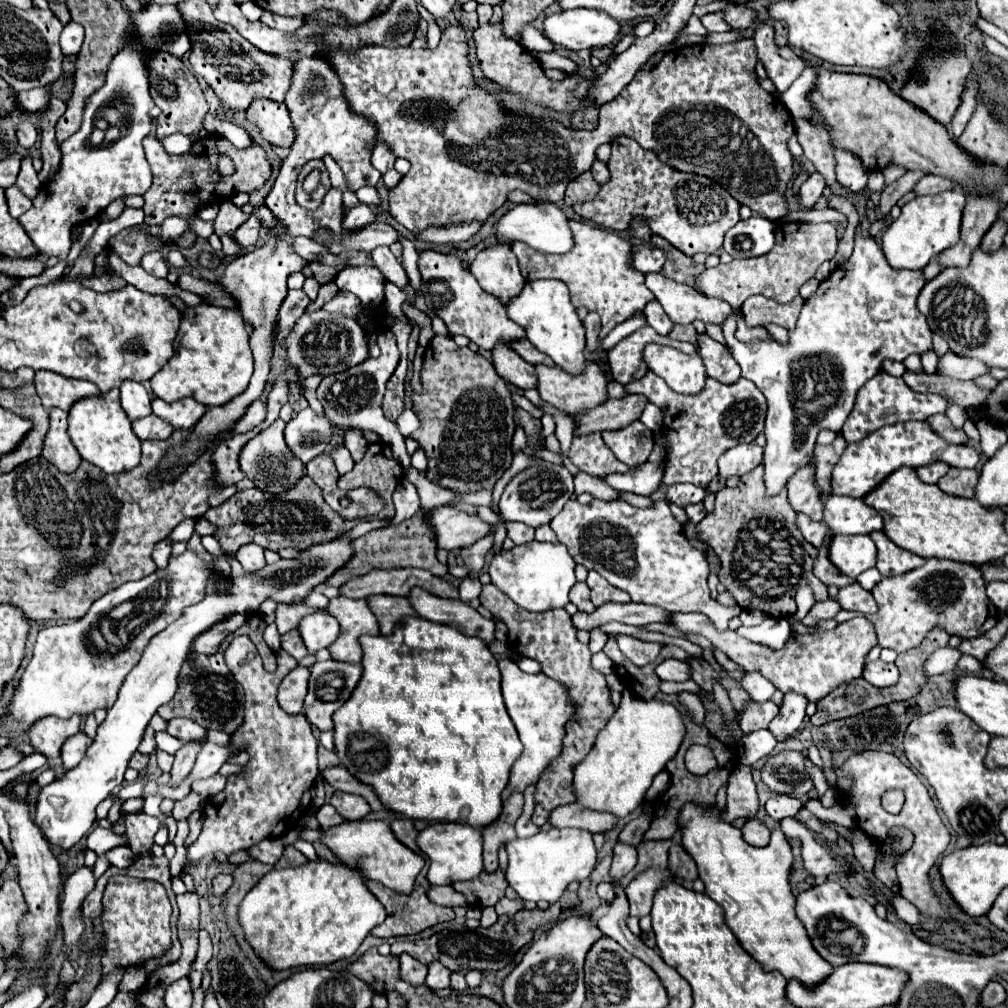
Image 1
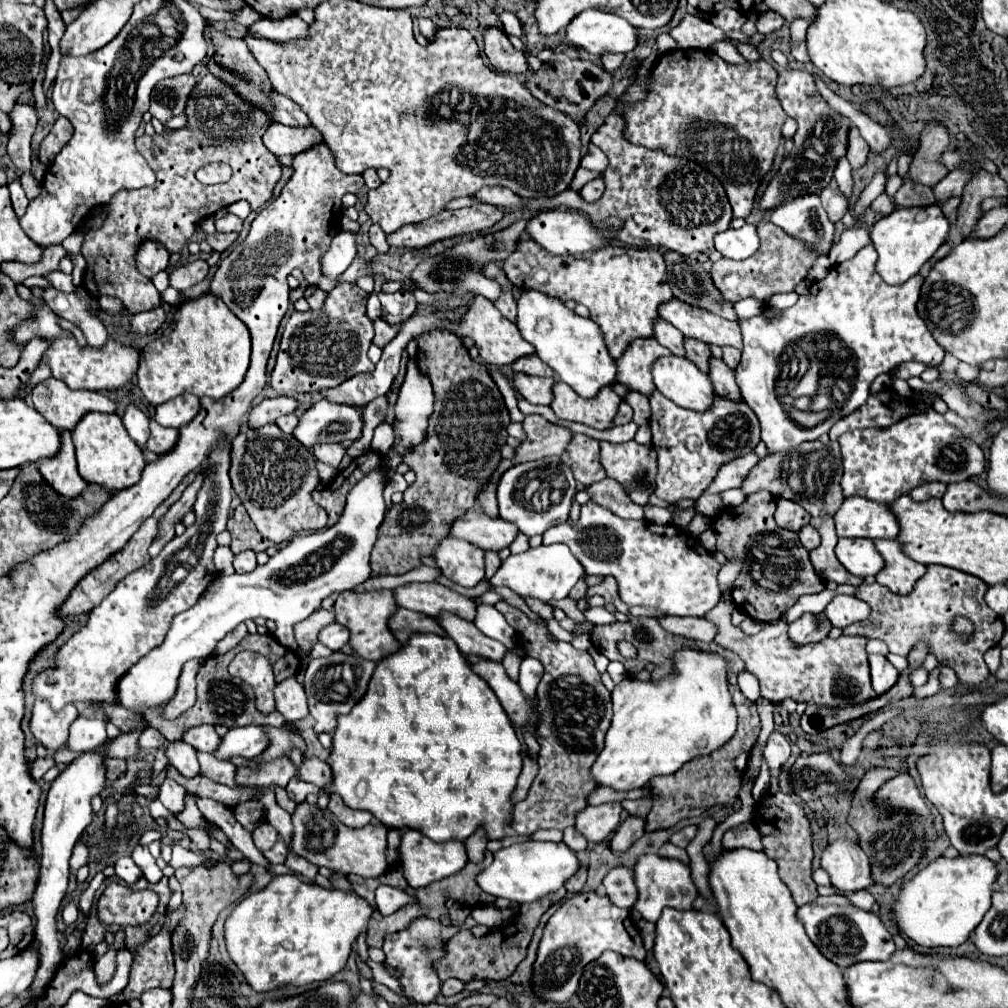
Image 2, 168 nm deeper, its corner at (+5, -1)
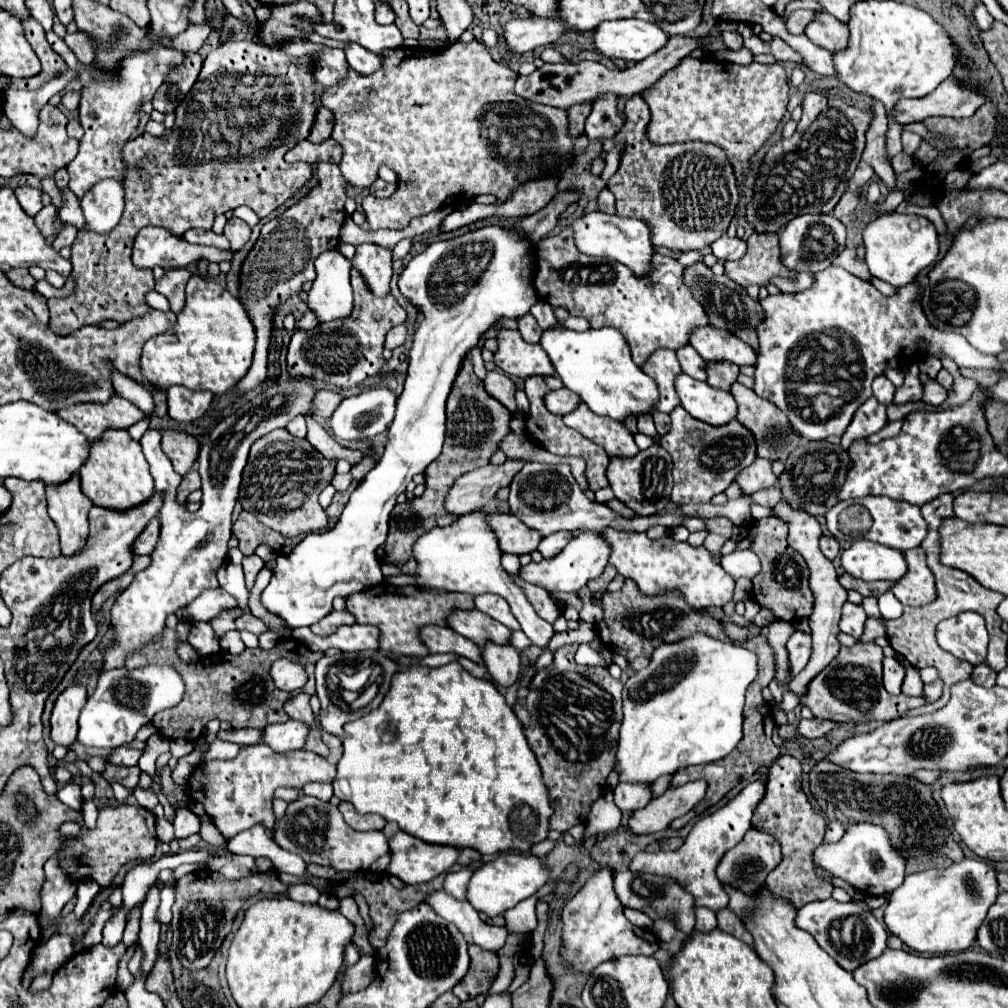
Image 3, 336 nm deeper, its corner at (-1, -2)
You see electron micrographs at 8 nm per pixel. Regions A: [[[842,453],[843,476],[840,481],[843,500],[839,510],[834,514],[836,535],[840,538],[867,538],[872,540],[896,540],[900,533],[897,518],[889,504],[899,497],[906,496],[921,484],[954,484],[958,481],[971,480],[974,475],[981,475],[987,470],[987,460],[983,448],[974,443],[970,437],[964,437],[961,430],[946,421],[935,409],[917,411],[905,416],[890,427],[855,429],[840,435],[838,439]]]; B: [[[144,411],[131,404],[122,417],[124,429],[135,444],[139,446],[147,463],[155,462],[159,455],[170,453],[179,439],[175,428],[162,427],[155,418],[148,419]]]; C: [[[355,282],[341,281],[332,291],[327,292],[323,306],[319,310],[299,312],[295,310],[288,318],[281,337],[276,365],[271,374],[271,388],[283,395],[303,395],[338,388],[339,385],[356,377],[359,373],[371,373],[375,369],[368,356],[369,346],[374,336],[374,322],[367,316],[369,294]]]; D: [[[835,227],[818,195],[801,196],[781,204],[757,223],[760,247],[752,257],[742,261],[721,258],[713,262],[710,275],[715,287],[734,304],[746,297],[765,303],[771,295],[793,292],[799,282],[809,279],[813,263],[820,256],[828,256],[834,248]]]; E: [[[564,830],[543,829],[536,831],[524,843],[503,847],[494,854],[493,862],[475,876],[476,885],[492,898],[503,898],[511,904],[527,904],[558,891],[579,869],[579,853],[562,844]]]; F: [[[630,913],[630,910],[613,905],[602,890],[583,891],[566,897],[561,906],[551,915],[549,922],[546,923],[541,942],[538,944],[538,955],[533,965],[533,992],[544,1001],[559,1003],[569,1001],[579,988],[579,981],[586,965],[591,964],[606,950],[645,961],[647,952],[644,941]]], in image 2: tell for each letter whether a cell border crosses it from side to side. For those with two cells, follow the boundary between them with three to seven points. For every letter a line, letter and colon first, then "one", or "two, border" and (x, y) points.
A: two, border (846, 498), (859, 494), (888, 505)
B: two, border (150, 419), (149, 436), (145, 446), (158, 455)
C: one
D: two, border (768, 216), (773, 223), (788, 235), (807, 246), (818, 257)
E: two, border (530, 840), (545, 841), (560, 843)
F: one

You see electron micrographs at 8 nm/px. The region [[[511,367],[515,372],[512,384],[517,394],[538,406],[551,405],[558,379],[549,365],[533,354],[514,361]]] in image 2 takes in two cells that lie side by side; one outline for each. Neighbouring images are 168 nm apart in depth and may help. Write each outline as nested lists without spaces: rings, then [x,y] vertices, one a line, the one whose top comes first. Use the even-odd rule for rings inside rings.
[[[537,354],[530,355],[530,357],[523,357],[518,361],[514,361],[511,364],[512,370],[515,373],[524,373],[527,376],[546,377],[550,378],[554,376],[553,369],[544,361],[540,361]]]
[[[514,373],[512,384],[517,394],[535,405],[550,406],[554,401],[554,386],[558,382],[556,376],[535,377],[524,373]]]

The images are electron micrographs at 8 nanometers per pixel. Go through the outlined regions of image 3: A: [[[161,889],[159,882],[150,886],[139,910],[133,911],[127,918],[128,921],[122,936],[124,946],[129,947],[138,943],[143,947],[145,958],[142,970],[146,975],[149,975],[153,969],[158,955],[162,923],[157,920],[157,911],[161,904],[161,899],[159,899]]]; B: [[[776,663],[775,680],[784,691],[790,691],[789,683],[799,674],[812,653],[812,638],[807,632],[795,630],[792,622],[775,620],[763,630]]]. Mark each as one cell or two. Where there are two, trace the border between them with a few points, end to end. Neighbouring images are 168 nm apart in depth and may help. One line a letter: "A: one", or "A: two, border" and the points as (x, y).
A: two, border (139, 910), (139, 926), (138, 942)
B: two, border (795, 630), (785, 642), (789, 671), (793, 676)

